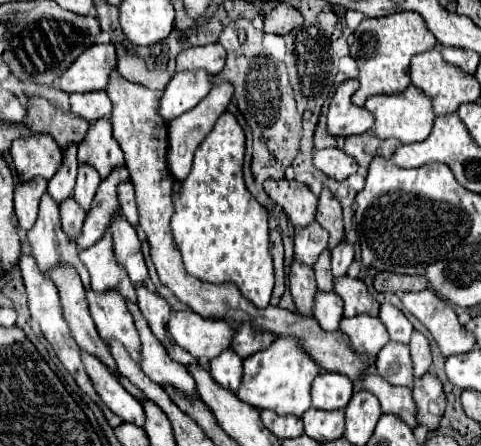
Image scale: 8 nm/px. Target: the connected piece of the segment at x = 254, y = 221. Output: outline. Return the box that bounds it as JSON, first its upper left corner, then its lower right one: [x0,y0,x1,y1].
[172,113,274,307]

